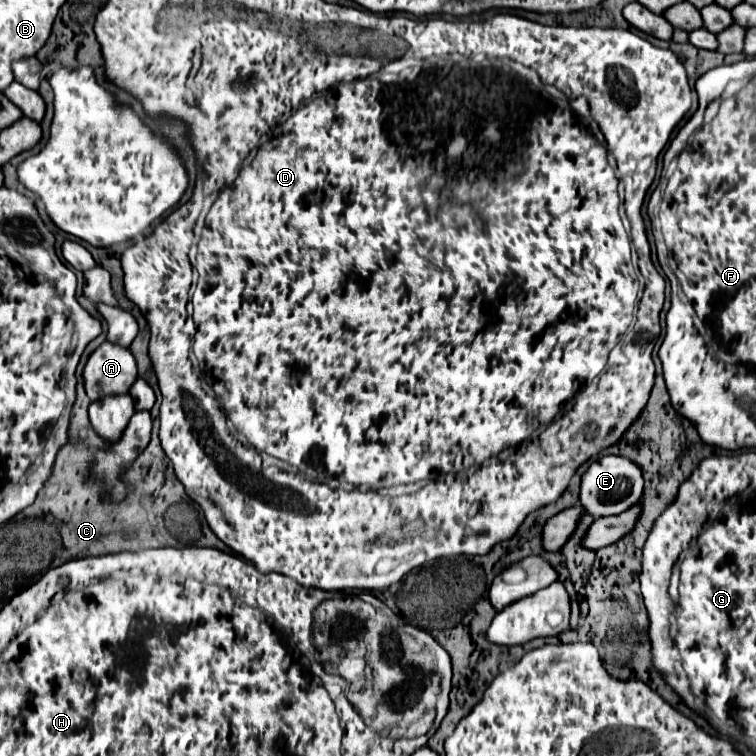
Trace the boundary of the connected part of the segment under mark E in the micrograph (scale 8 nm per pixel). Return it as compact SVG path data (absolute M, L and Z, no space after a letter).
M606 455L606 457L590 463L590 467L582 473L578 505L594 519L620 515L622 511L634 507L640 501L642 485L644 485L644 479L642 479L642 473L636 463L632 463L630 459L620 457L620 455Z

